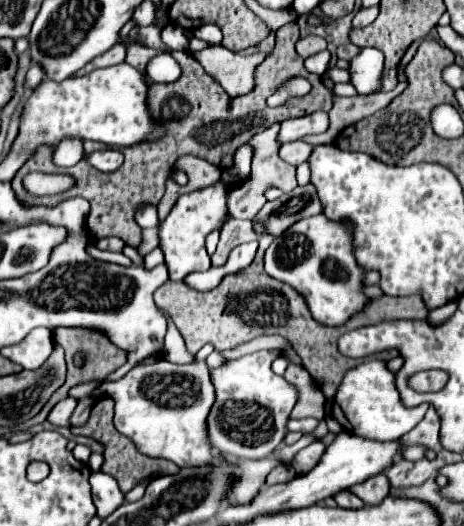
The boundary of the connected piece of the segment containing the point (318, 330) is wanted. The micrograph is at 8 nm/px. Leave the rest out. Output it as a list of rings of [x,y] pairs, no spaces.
[[[264,232],[260,236],[260,246],[258,246],[254,262],[246,270],[226,276],[214,290],[196,292],[196,290],[190,290],[184,282],[166,282],[164,286],[156,290],[158,306],[172,316],[174,324],[178,326],[186,342],[186,350],[190,354],[196,354],[204,344],[212,344],[214,350],[222,352],[262,334],[280,334],[292,342],[294,352],[302,358],[302,366],[312,374],[312,378],[316,382],[322,382],[324,396],[328,400],[333,400],[336,384],[340,386],[340,382],[344,380],[344,374],[358,364],[358,360],[342,356],[336,348],[336,342],[344,332],[350,332],[360,326],[376,324],[382,320],[426,318],[430,312],[428,306],[424,306],[424,300],[420,296],[404,296],[404,298],[382,296],[382,298],[372,298],[372,304],[364,308],[364,312],[356,314],[348,324],[340,328],[322,326],[312,320],[304,300],[294,288],[270,278],[264,272],[262,256],[272,240],[274,236]]]

